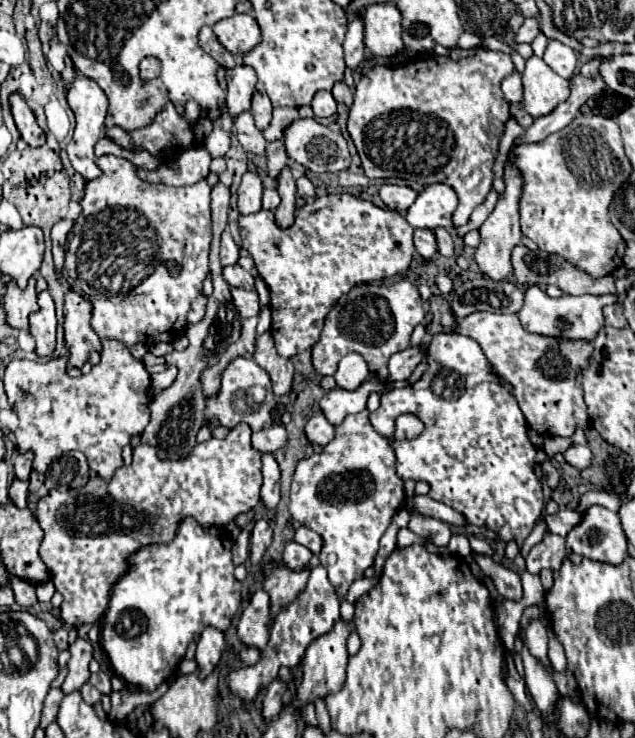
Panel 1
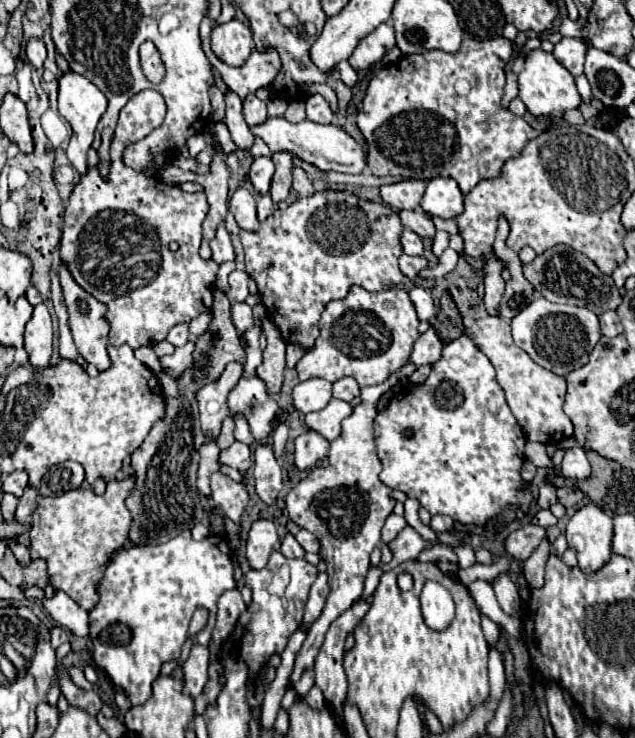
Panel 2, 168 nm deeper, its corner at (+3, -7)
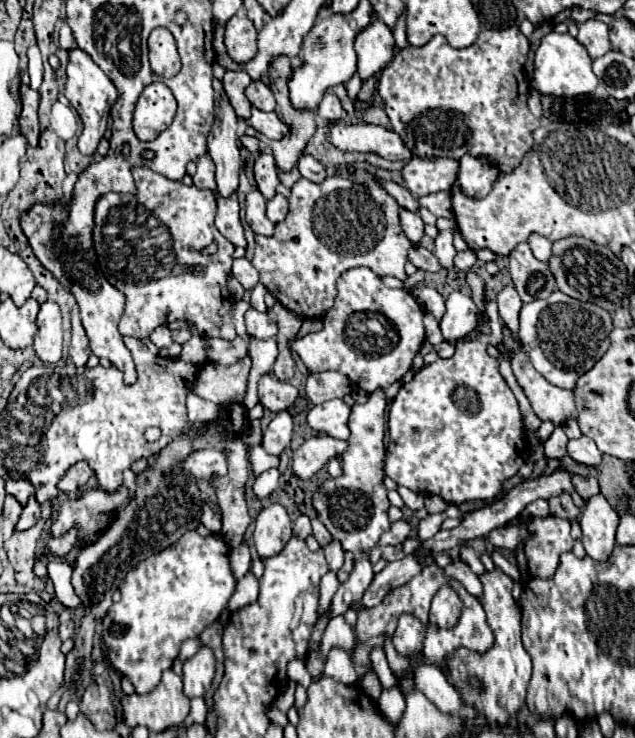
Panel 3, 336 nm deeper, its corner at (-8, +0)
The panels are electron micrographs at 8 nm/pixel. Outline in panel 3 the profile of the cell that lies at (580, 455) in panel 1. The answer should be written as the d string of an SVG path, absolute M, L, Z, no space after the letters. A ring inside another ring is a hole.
M581 436L579 440L571 440L569 446L569 456L579 462L579 464L585 464L585 466L599 466L601 462L601 452L599 448L595 446L595 442L587 436Z

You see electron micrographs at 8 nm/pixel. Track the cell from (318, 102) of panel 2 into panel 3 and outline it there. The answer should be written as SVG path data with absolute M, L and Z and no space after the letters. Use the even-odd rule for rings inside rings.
M325 94L323 96L323 102L317 106L317 116L321 120L327 120L327 122L337 122L341 118L345 118L345 110L339 102L339 98L335 94Z

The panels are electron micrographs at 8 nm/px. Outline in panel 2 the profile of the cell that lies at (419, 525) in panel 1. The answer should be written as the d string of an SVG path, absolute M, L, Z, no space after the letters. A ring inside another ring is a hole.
M404 527L396 539L392 539L388 543L388 549L392 551L394 559L392 559L392 567L394 565L400 565L402 561L408 561L408 559L414 559L422 549L430 547L430 543L426 539L422 539L412 527Z

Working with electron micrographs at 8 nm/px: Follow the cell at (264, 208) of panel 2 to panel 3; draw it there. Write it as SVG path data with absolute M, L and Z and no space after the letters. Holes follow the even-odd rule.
M275 194L269 202L267 202L267 216L271 222L281 222L285 216L287 216L287 210L289 210L289 202L283 194Z

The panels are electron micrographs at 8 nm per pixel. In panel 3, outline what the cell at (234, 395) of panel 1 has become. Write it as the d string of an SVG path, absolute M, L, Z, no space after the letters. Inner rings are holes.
M265 374L259 380L257 392L259 392L259 404L271 414L277 414L279 410L287 410L297 398L295 386L291 386L289 382L279 382L271 374Z

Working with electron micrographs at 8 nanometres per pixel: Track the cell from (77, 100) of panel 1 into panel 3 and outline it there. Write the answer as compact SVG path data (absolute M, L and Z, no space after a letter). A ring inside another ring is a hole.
M75 48L69 52L69 64L67 64L67 82L65 82L65 96L71 102L71 106L79 112L81 122L83 122L83 130L79 134L79 150L85 156L93 156L93 152L97 150L99 140L105 134L107 128L107 118L109 118L109 110L111 104L117 100L117 88L113 86L113 82L103 74L103 70L91 60L89 54L85 54L83 50Z

